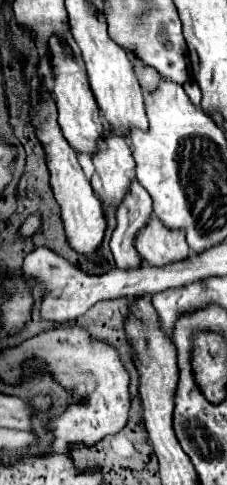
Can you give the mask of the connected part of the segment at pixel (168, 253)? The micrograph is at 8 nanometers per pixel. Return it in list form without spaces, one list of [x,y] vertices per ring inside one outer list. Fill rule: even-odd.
[[[150,217],[146,227],[142,227],[134,237],[134,247],[142,259],[154,263],[172,263],[174,259],[186,259],[188,243],[182,229],[168,229],[158,217]]]

